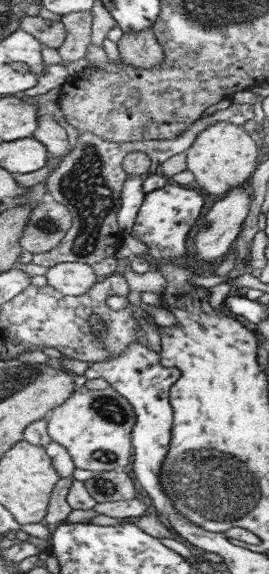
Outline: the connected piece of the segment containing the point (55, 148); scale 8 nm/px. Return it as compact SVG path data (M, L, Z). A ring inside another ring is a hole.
M42 116L41 120L39 118L32 136L44 146L48 156L60 160L68 154L70 147L66 140L66 132L51 117Z

